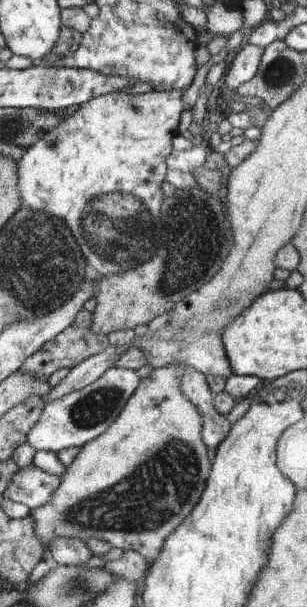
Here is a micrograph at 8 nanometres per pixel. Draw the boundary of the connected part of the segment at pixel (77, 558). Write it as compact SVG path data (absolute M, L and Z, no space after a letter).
M60 536L50 543L48 555L53 564L66 566L84 564L94 556L85 541L66 536Z

